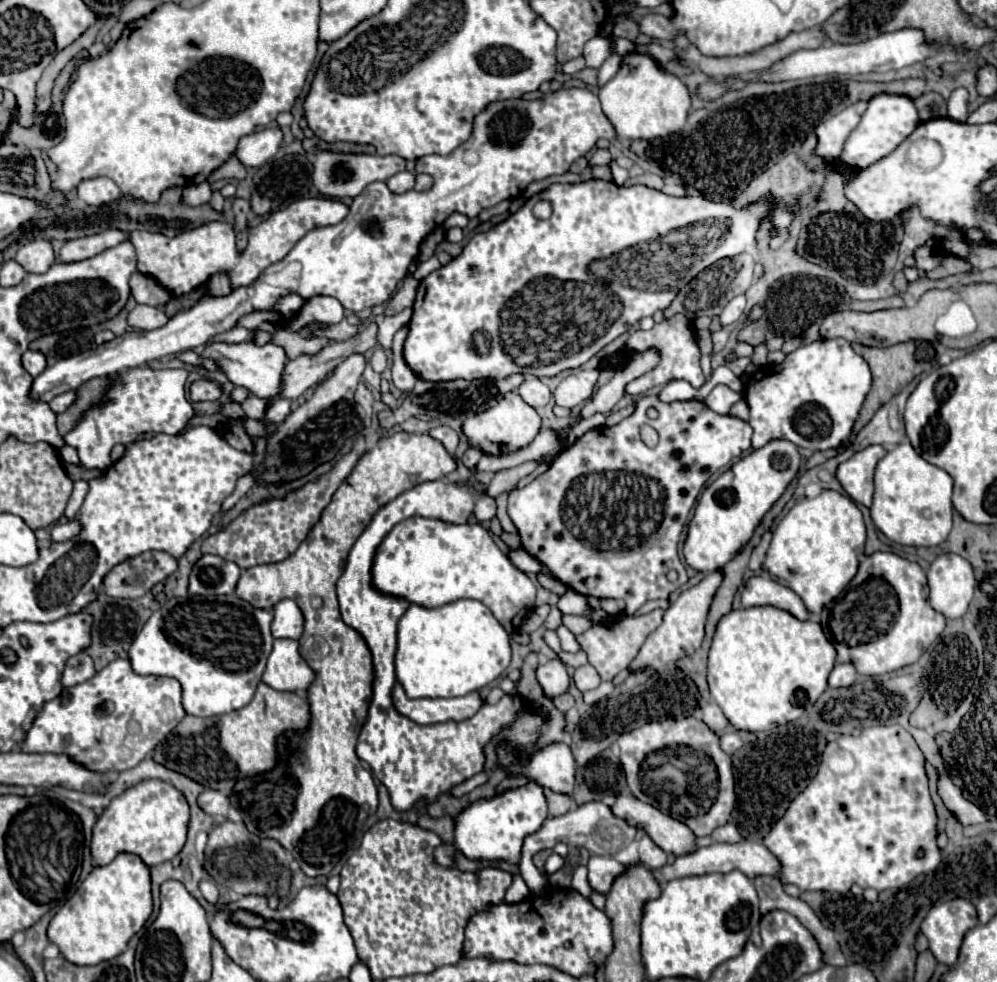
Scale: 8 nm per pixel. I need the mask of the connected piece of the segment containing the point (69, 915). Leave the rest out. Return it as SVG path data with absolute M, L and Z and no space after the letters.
M118 854L110 864L96 866L74 896L58 910L58 914L48 924L48 938L60 948L60 954L78 966L90 966L94 962L104 962L116 958L126 950L128 940L144 926L152 914L152 894L150 894L150 870L136 854Z

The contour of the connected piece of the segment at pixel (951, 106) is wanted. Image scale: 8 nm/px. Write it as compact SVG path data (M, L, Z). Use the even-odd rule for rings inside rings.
M958 88L952 92L947 100L947 116L957 122L966 122L968 111L969 93L965 88Z

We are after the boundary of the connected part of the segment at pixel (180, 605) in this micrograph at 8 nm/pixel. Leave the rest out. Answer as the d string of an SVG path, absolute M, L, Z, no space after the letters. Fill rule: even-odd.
M236 594L172 598L148 618L146 626L128 650L128 660L136 674L176 678L182 684L182 706L186 714L204 718L228 714L246 706L252 700L258 682L262 680L262 670L266 668L266 658L274 642L270 634L270 622L272 612L254 608L250 602L238 598Z

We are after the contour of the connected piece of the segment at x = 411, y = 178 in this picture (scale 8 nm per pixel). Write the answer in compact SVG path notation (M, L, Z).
M408 170L398 172L398 174L394 174L392 178L386 180L386 184L390 186L390 190L394 190L398 194L412 190L414 188L414 182L416 182L416 174L414 172L408 172Z

